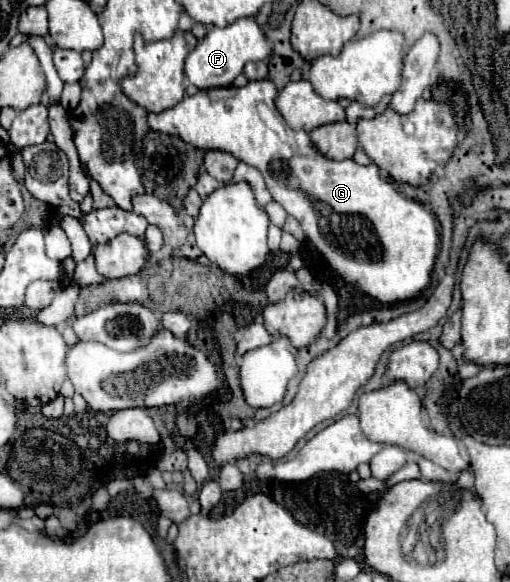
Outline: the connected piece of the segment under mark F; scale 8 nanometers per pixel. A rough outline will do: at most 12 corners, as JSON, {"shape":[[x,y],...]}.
{"shape":[[254,17],[210,33],[186,57],[198,89],[230,87],[272,47]]}

